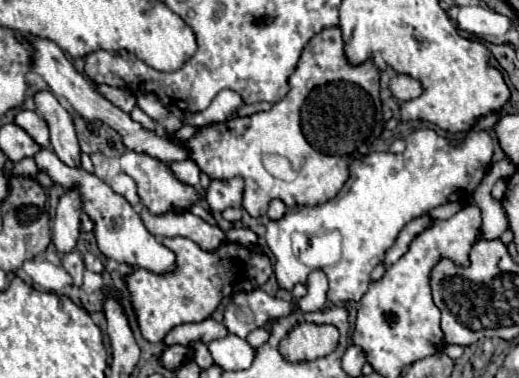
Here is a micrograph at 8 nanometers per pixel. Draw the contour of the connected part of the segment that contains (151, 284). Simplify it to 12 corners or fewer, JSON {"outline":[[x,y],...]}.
{"outline":[[162,239],[176,267],[124,277],[140,333],[162,337],[200,323],[224,297],[254,291],[228,241],[202,251]]}

